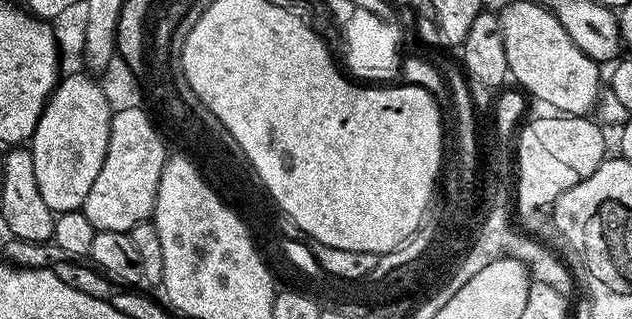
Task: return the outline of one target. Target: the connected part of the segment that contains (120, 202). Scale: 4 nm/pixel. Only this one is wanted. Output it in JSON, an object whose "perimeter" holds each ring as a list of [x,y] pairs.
{"perimeter":[[[142,107],[121,110],[112,115],[105,162],[81,209],[85,218],[89,218],[98,231],[130,232],[139,224],[152,219],[161,170],[167,164],[169,155],[169,149],[163,145],[158,130],[152,117]]]}

